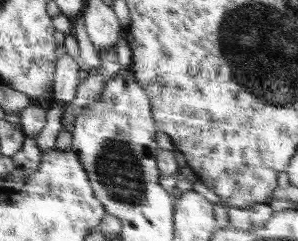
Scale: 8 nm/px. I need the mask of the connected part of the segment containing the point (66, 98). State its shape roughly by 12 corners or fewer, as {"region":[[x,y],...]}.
{"region":[[68,53],[59,57],[52,98],[65,106],[75,99],[80,68]]}

